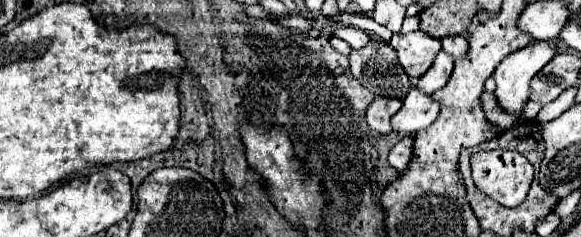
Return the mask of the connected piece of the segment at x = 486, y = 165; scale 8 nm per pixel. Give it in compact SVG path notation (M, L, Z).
M511 150L477 152L471 158L471 168L473 168L473 180L477 188L507 208L515 208L525 200L533 180L533 166L527 162L523 154L511 152Z

